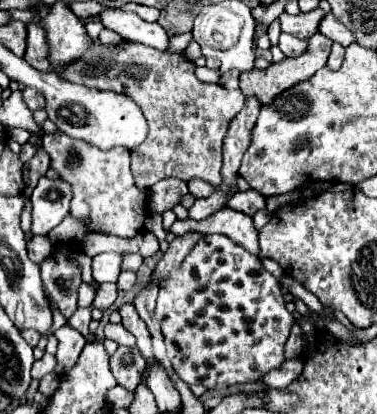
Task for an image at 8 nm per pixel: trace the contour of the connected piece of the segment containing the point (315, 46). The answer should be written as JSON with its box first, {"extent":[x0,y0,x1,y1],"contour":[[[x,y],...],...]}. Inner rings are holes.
{"extent":[239,34,331,104],"contour":[[[315,34],[315,36],[311,36],[309,40],[307,40],[307,48],[305,48],[305,52],[301,52],[299,56],[295,56],[295,58],[285,58],[285,60],[281,60],[281,62],[273,62],[269,68],[265,68],[265,70],[259,70],[259,68],[253,68],[253,70],[249,70],[249,72],[243,72],[241,76],[239,76],[239,84],[241,84],[241,92],[245,94],[245,96],[249,96],[249,94],[255,94],[259,100],[261,100],[261,104],[269,104],[277,94],[281,94],[283,90],[287,90],[287,88],[291,88],[293,84],[297,84],[297,82],[301,82],[301,80],[307,80],[313,72],[317,72],[319,68],[323,68],[325,64],[327,64],[327,48],[331,46],[331,42],[327,40],[327,36],[323,36],[323,34]]]}

